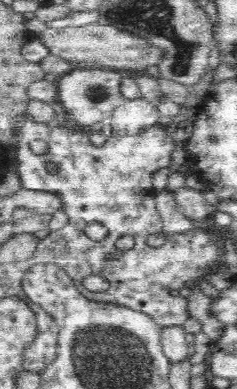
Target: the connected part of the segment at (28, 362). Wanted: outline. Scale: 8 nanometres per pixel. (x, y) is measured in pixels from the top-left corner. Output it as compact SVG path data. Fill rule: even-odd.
M36 321L41 325L39 335L25 347L21 366L27 371L41 373L57 355L57 331L51 331L51 327L45 327L43 321Z

